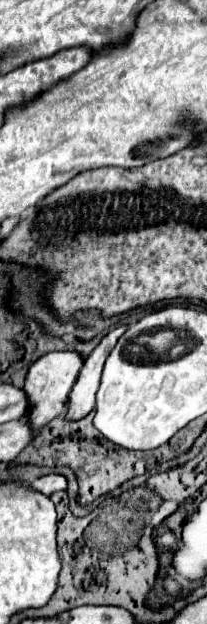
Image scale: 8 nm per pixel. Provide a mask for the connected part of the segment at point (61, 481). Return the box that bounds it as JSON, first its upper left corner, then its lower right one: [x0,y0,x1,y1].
[29,474,67,496]

